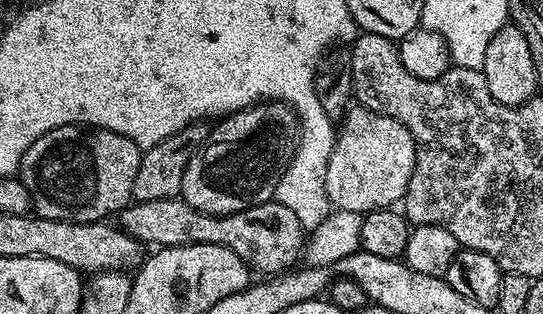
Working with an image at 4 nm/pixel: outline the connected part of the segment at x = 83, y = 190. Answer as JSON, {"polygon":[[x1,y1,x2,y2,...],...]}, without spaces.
{"polygon":[[67,124,42,134,26,150,18,179,30,190,35,215,58,222,94,224,115,217,133,203,134,178,138,178,141,155,141,148,122,134]]}

